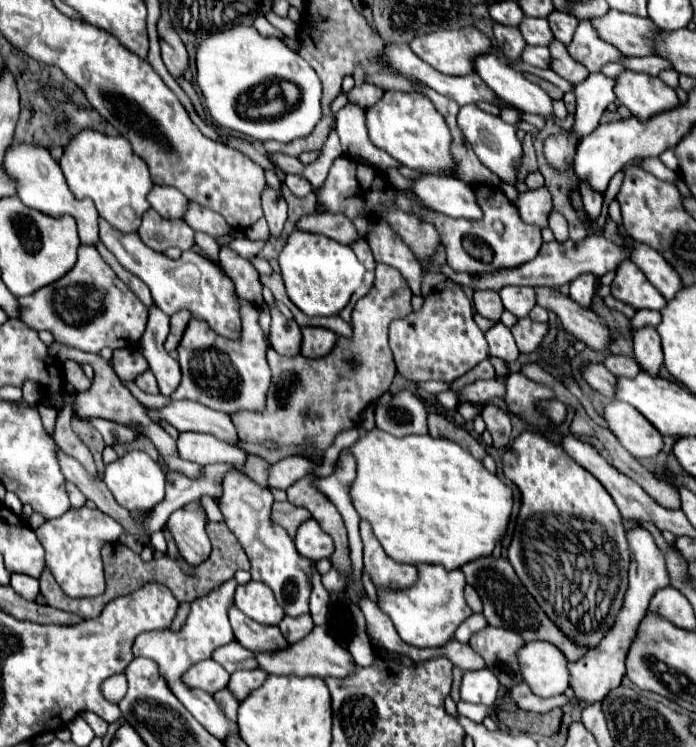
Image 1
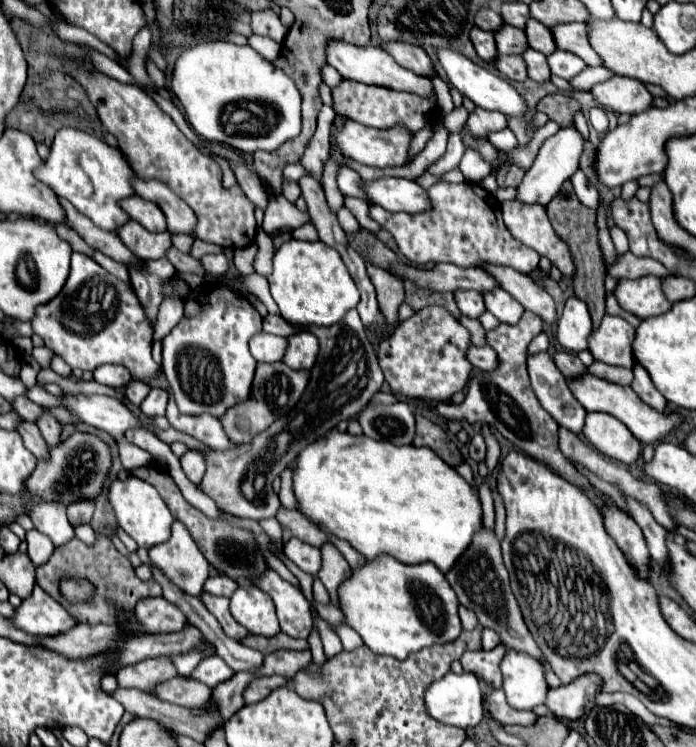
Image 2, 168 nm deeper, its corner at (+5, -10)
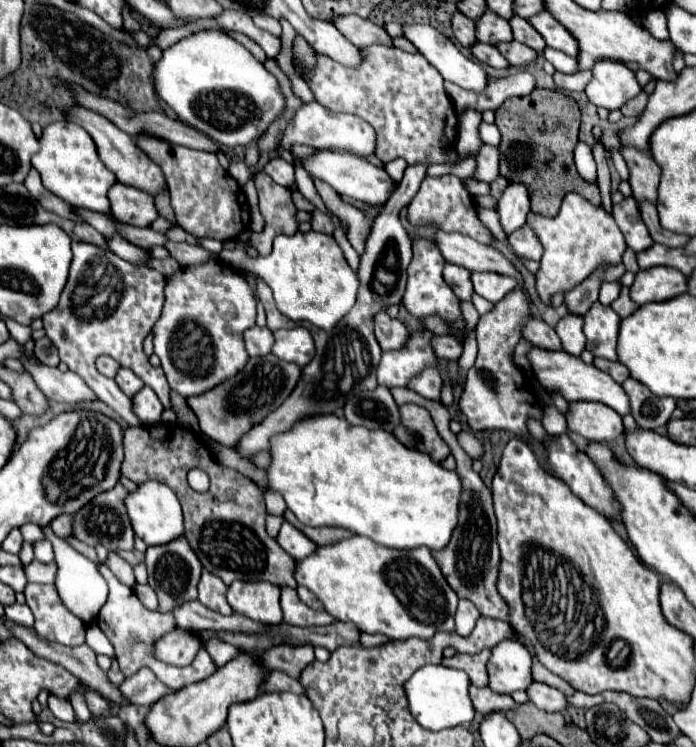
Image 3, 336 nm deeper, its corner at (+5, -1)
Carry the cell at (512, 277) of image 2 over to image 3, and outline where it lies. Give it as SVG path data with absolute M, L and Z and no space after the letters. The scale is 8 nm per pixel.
M441 229L435 231L435 243L447 263L455 263L469 271L493 271L511 275L517 279L519 287L523 285L523 279L515 271L515 267L491 245L477 243L475 239L465 237L461 233L443 233Z

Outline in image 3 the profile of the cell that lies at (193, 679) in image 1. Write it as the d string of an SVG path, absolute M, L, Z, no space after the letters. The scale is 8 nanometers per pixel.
M141 669L133 677L125 679L119 685L119 691L123 693L123 699L129 701L131 705L153 705L157 703L163 695L171 693L149 669Z

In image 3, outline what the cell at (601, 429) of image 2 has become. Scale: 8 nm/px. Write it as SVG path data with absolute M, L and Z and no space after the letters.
M577 401L569 403L569 411L565 413L567 429L579 433L587 441L609 443L623 435L621 415L613 409L607 409L603 403Z

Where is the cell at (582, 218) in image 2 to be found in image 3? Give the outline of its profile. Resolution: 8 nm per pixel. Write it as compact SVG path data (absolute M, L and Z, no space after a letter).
M535 89L525 97L511 97L495 111L495 125L501 131L499 143L499 175L509 183L523 183L529 189L531 211L559 211L563 197L569 191L583 195L589 203L601 205L597 183L587 183L579 177L573 161L573 149L579 133L577 103L553 89Z

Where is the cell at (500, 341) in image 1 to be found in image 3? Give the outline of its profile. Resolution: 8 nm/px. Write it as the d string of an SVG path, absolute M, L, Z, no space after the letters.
M441 335L441 337L433 337L431 339L431 347L435 349L435 355L439 359L459 359L463 353L463 345L451 337L451 335Z

